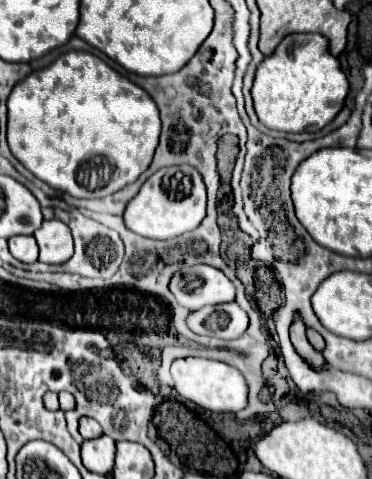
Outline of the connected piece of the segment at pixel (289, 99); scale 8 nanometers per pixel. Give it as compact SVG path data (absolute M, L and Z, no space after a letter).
M287 34L271 56L265 56L257 66L255 80L251 86L253 106L263 126L281 132L317 132L327 126L343 106L349 84L339 68L339 60L327 52L327 38L321 34Z

